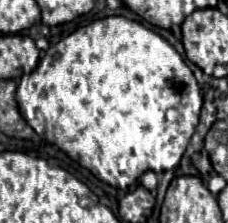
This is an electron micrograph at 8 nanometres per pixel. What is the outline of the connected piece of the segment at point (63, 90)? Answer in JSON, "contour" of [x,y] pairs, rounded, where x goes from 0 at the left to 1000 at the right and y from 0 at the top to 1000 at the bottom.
{"contour":[[[535,72],[412,90],[219,206],[149,323],[96,341],[70,448],[158,601],[246,646],[430,807],[535,852],[588,830],[640,762],[728,771],[781,744],[886,484],[877,386],[763,206],[614,99]]]}

